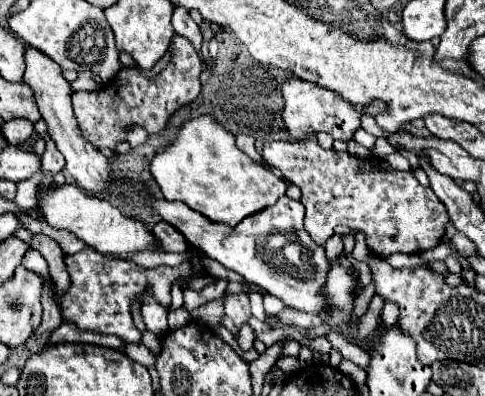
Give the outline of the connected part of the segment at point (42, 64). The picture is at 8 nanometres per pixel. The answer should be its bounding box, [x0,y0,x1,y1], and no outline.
[24,48,112,192]

